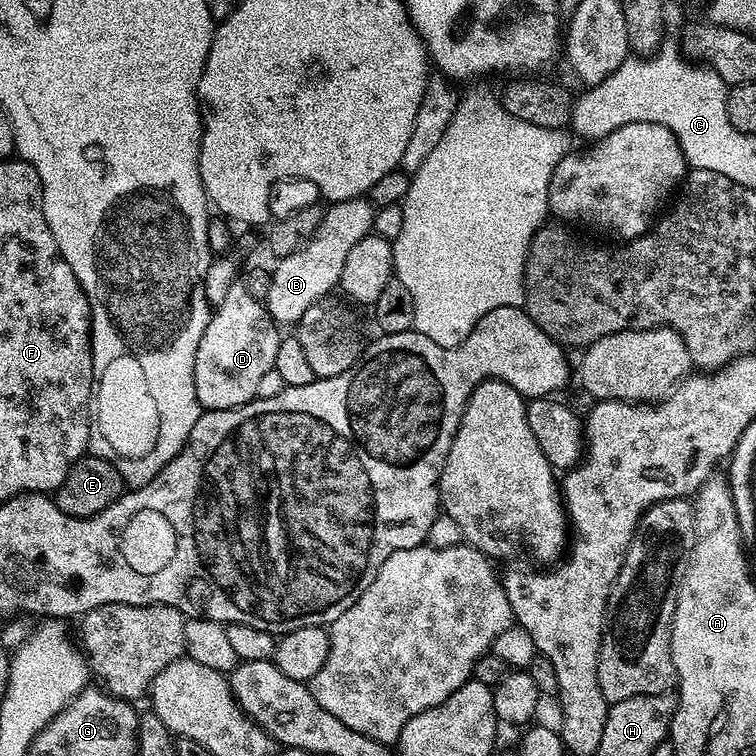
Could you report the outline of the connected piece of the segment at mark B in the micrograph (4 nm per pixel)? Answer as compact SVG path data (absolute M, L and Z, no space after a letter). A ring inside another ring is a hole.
M367 199L338 200L324 208L324 217L318 230L304 247L294 254L283 257L276 269L271 269L269 292L266 299L268 315L277 325L300 323L302 314L314 306L314 302L325 299L337 291L342 278L342 266L346 254L374 228L374 208ZM333 291L333 292L332 292Z

